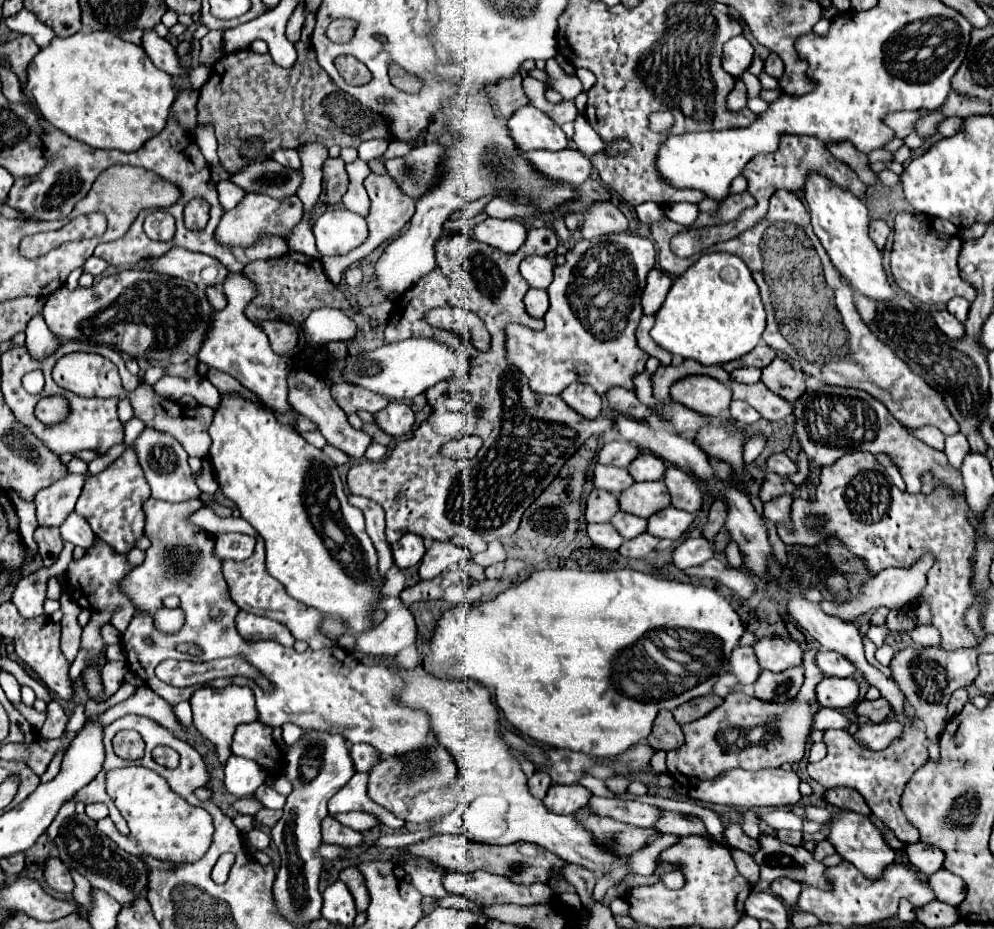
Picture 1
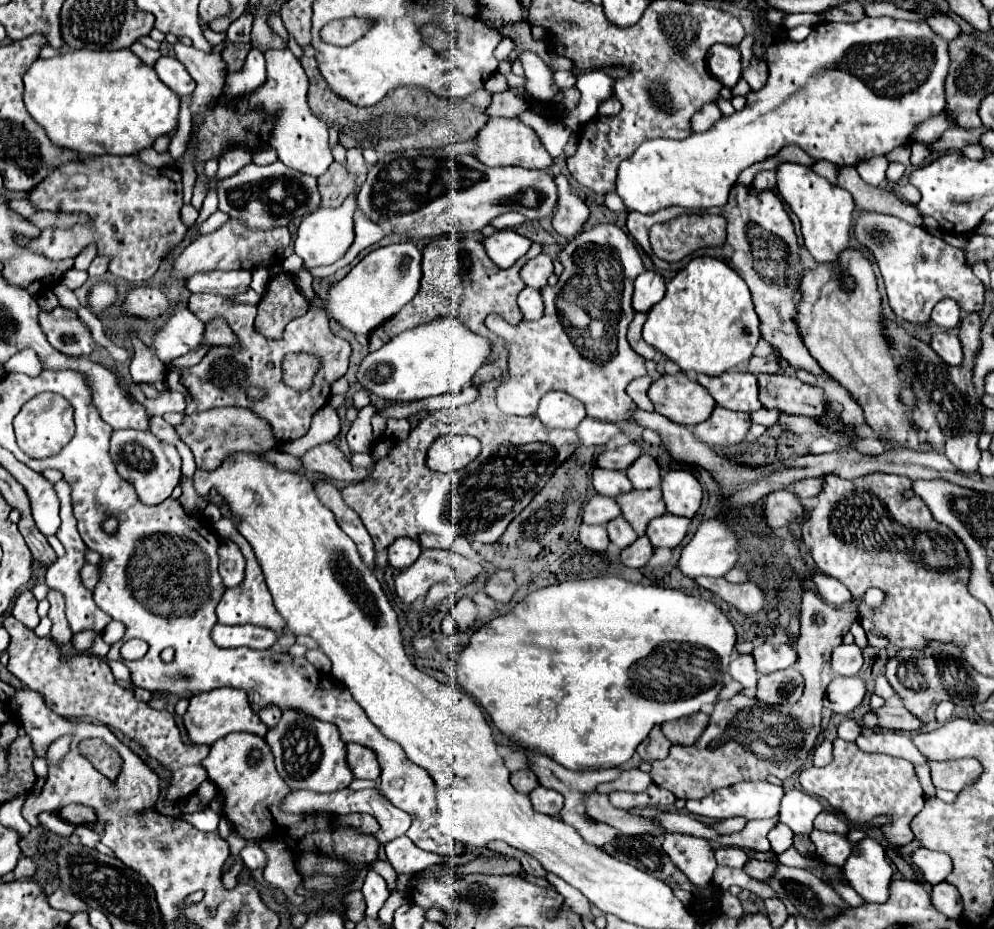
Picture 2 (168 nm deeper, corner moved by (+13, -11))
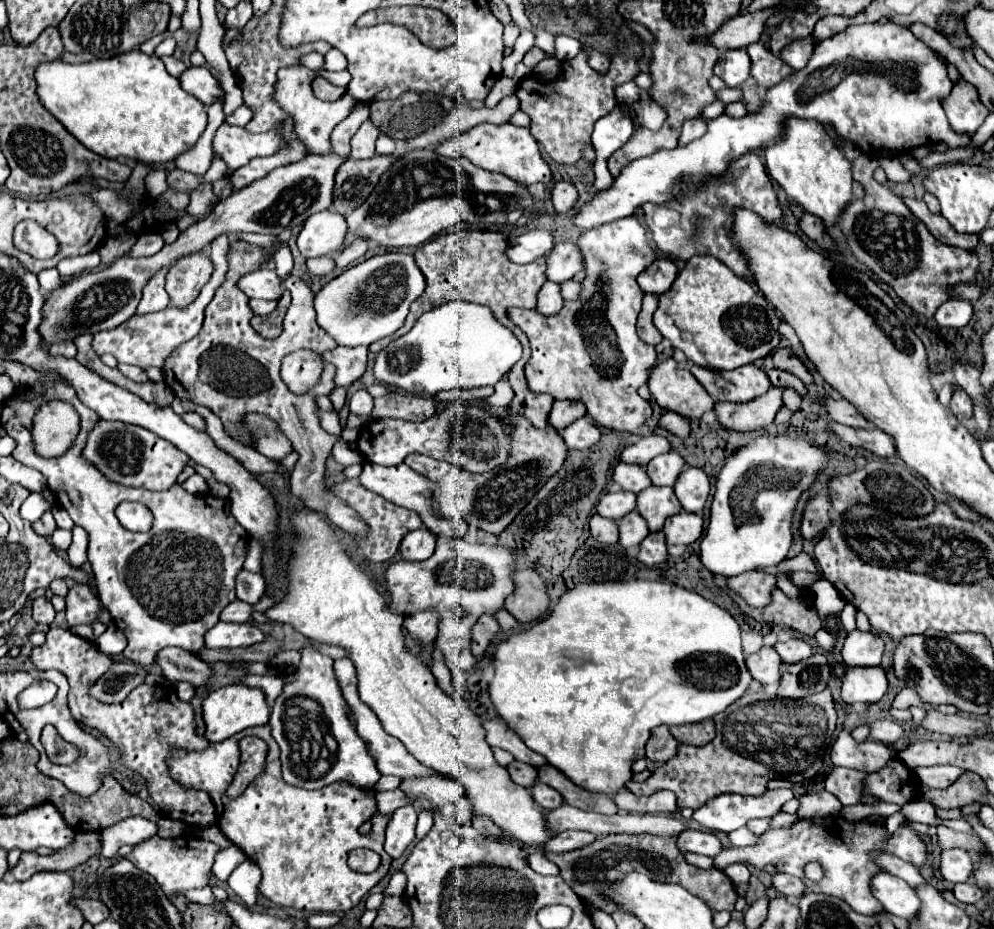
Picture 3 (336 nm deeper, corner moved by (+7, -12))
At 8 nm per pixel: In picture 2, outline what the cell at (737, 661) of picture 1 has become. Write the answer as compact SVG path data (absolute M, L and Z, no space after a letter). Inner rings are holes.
M739 655L737 659L733 659L729 665L729 673L745 687L757 687L757 669L755 659L751 655Z

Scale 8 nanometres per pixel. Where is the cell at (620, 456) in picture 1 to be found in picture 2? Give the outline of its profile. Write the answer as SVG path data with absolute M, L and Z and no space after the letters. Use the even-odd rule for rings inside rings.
M637 441L635 443L627 443L623 447L617 447L617 449L605 449L597 457L597 467L625 471L639 455L641 455L641 443L637 443Z

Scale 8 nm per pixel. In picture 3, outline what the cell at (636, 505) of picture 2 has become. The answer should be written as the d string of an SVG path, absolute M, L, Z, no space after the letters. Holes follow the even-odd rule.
M649 486L637 494L637 512L645 518L649 532L659 532L669 516L681 512L681 504L677 502L673 488Z

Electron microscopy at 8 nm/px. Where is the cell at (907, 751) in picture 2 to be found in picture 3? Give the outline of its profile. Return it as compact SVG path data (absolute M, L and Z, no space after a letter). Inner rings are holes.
M917 766L913 772L917 774L919 782L927 784L929 788L947 788L957 780L957 776L961 776L963 770L957 766L931 766L931 768Z

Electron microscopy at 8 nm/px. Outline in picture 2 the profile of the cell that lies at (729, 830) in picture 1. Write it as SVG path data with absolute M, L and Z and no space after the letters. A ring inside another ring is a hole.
M749 859L745 863L745 873L753 879L759 879L759 881L769 881L773 875L775 875L775 863L773 861L757 861L757 859Z

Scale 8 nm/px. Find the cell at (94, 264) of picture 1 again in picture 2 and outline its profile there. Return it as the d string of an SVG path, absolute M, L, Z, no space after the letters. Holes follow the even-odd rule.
M95 257L93 263L89 265L87 273L91 277L101 277L103 273L107 273L107 267L109 267L109 257Z

